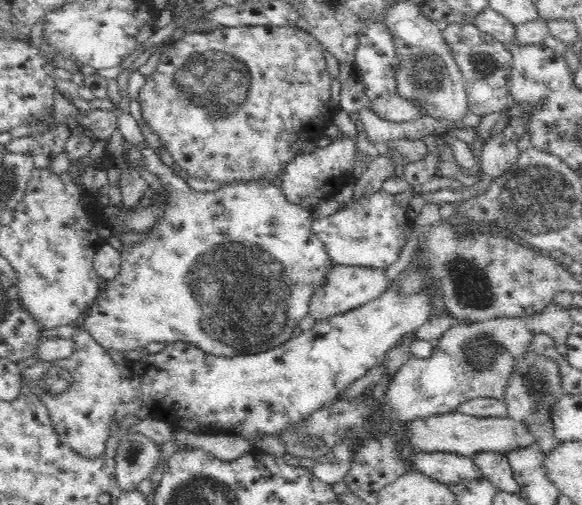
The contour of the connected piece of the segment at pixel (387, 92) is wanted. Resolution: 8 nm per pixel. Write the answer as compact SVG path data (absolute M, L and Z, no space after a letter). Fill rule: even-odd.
M372 16L368 20L362 20L361 32L357 34L357 39L353 66L360 74L361 86L365 89L370 111L390 122L408 122L429 115L426 109L427 102L400 96L398 77L396 77L400 59L395 49L394 38L383 22L374 21Z

